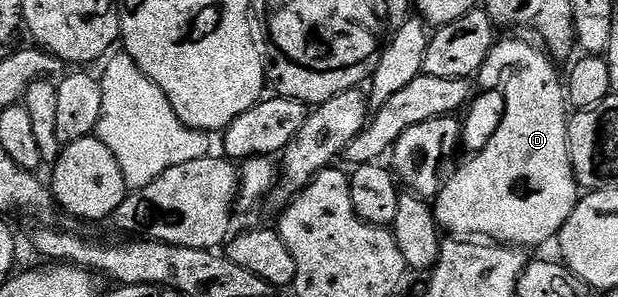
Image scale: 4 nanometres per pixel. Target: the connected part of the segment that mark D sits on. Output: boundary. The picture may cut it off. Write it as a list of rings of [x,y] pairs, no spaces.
[[[500,39],[480,68],[479,88],[500,90],[505,97],[505,115],[485,149],[469,156],[469,161],[449,181],[447,178],[441,184],[434,198],[436,223],[441,230],[448,232],[449,229],[452,232],[449,234],[464,239],[487,239],[501,245],[525,247],[540,245],[551,237],[553,240],[566,219],[570,219],[578,200],[578,186],[568,150],[570,109],[566,104],[566,85],[562,73],[556,70],[557,62],[543,48],[540,49],[535,49],[528,41]]]

